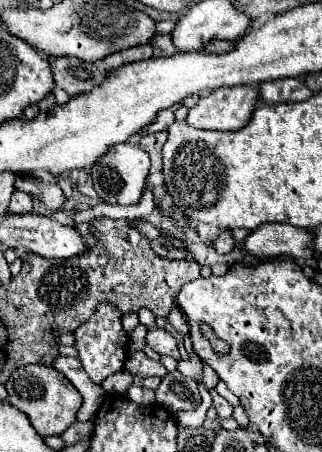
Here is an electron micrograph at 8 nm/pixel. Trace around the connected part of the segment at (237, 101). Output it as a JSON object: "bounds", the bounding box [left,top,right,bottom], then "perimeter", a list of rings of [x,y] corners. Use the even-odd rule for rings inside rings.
{"bounds":[187,87,259,131],"perimeter":[[[219,87],[189,109],[187,121],[201,129],[239,131],[251,121],[259,103],[259,87]]]}

